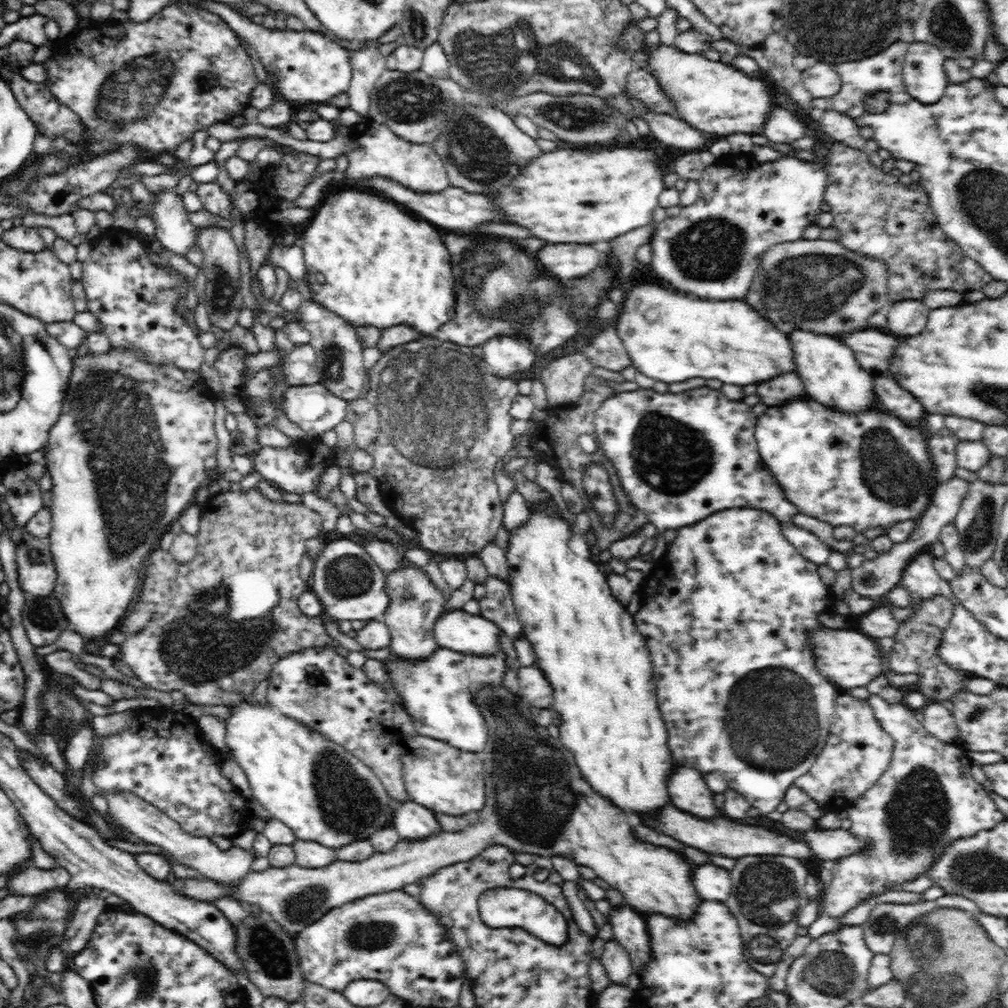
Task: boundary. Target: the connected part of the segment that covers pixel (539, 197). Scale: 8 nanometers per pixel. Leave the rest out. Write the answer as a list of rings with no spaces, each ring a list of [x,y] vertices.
[[[573,146],[554,148],[554,152],[542,154],[534,160],[522,176],[508,188],[502,188],[496,194],[495,202],[500,204],[502,212],[508,216],[508,222],[526,226],[532,230],[532,236],[538,236],[548,243],[594,244],[609,242],[613,238],[653,223],[653,214],[659,206],[659,197],[664,190],[666,168],[660,162],[660,156],[654,150],[636,148],[636,146],[608,146],[608,148],[590,148],[590,150],[572,150]]]

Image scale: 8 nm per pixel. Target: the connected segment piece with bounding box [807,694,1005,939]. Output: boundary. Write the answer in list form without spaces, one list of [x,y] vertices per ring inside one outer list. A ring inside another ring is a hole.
[[[872,694],[869,697],[881,727],[893,737],[895,748],[893,760],[889,770],[869,788],[864,795],[858,797],[848,810],[848,819],[852,822],[852,828],[848,831],[856,837],[868,837],[869,846],[865,851],[858,852],[844,859],[834,861],[832,881],[823,887],[820,895],[821,913],[819,917],[808,927],[807,935],[814,939],[822,933],[838,929],[841,925],[839,918],[853,906],[866,900],[869,896],[893,891],[897,884],[913,880],[925,874],[922,868],[930,864],[930,856],[946,844],[946,840],[954,840],[957,837],[972,836],[982,829],[994,828],[995,824],[1005,820],[1004,814],[996,808],[994,800],[990,797],[989,788],[980,785],[970,768],[974,760],[970,758],[969,751],[959,743],[945,744],[928,733],[923,724],[918,722],[919,716],[914,710],[899,704],[890,704],[879,695]]]

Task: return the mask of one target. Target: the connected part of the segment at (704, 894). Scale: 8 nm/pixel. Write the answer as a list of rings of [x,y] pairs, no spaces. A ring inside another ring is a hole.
[[[712,863],[693,865],[692,880],[697,894],[702,899],[722,901],[732,890],[729,871]]]

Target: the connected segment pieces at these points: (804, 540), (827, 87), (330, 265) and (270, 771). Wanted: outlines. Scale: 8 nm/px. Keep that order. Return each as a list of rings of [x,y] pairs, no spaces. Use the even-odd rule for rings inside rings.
[[[780,522],[780,528],[782,534],[797,548],[802,556],[817,565],[827,564],[827,560],[834,550],[822,542],[818,536],[804,529],[804,527],[798,527],[793,522]]]
[[[820,61],[802,71],[801,80],[813,98],[834,96],[841,87],[841,79],[839,74],[834,71],[833,65]]]
[[[356,186],[350,188],[338,189],[336,194],[329,196],[329,199],[324,200],[311,218],[312,221],[304,230],[304,238],[299,238],[299,243],[304,254],[304,261],[306,264],[306,275],[304,276],[310,290],[312,291],[312,299],[316,303],[320,303],[322,307],[332,311],[336,314],[342,315],[351,326],[358,328],[358,326],[374,326],[379,330],[386,330],[390,326],[410,326],[413,330],[419,332],[422,337],[434,338],[438,328],[442,328],[444,324],[449,324],[452,314],[456,313],[456,302],[454,302],[454,278],[452,278],[452,270],[450,270],[450,254],[442,242],[442,238],[438,236],[438,232],[434,230],[434,226],[430,226],[426,220],[414,218],[410,214],[406,214],[396,201],[388,200],[384,196],[378,196],[374,192],[368,192],[368,189],[358,189]]]
[[[250,696],[242,702],[228,702],[236,703],[236,706],[228,706],[230,708],[230,716],[224,718],[222,722],[226,727],[226,746],[230,748],[230,752],[234,754],[236,762],[240,768],[245,772],[250,786],[252,786],[253,795],[255,799],[260,802],[260,805],[269,812],[269,815],[276,818],[278,821],[283,822],[289,826],[297,838],[300,840],[318,840],[318,843],[326,845],[328,848],[340,848],[344,844],[350,844],[352,840],[368,840],[374,832],[392,826],[394,815],[394,807],[397,803],[391,798],[384,786],[384,783],[374,774],[374,771],[366,766],[360,759],[356,758],[350,751],[346,750],[344,746],[329,740],[325,734],[320,734],[316,729],[310,725],[305,725],[301,721],[294,720],[292,717],[286,717],[285,714],[280,713],[273,704],[266,704],[266,706],[258,706],[250,702]]]

